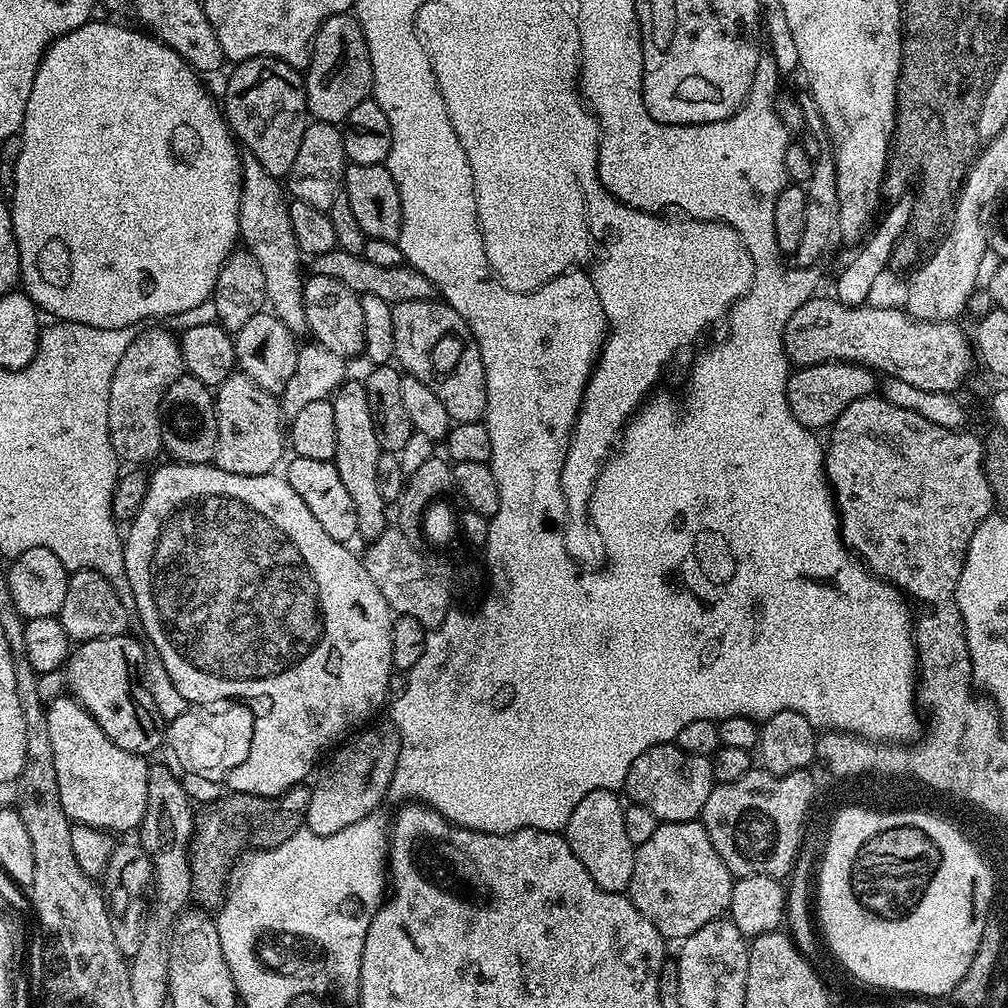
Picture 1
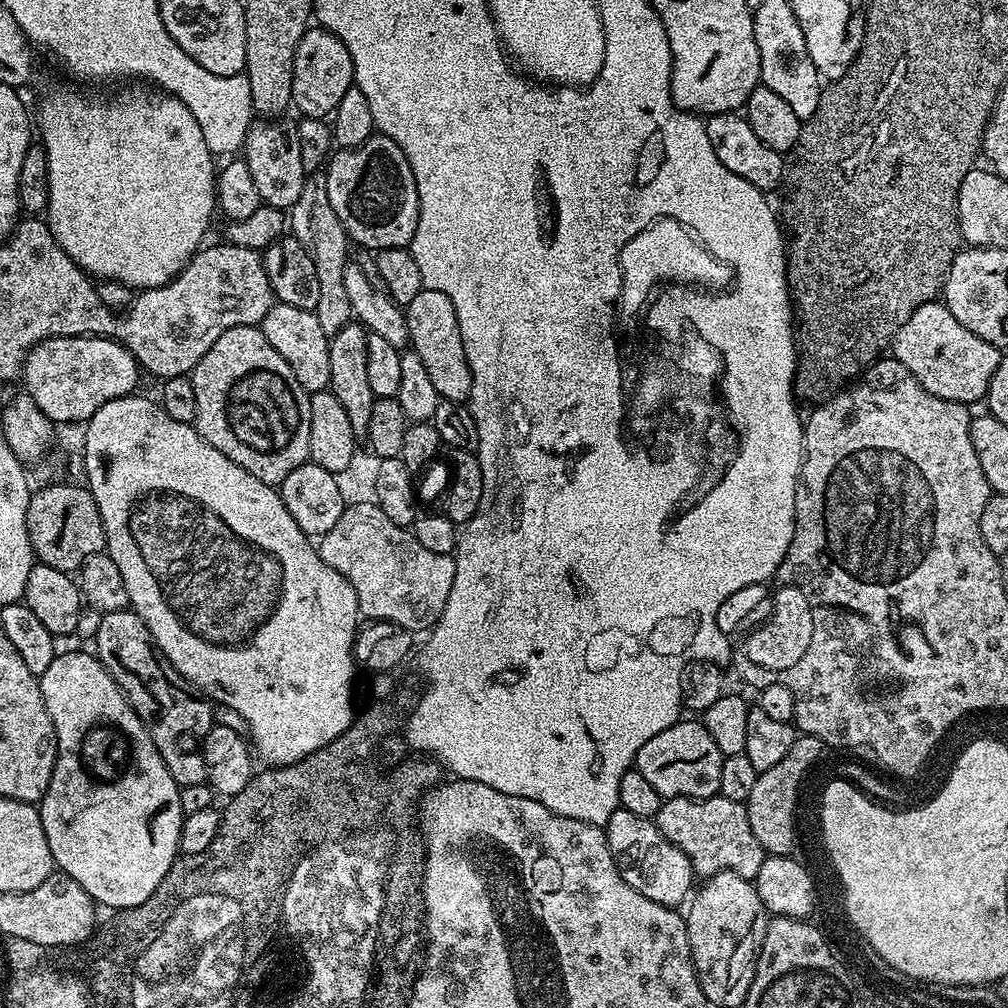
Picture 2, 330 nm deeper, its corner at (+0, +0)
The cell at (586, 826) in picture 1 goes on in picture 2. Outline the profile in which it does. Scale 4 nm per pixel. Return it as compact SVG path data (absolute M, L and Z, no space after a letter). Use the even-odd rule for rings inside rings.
M619 807L614 814L610 814L606 835L610 854L622 878L631 888L638 890L638 894L646 894L650 902L658 902L667 908L676 908L689 899L694 881L692 863L682 850L678 850L678 846L674 846L674 842L657 830L649 817L630 814L630 810Z

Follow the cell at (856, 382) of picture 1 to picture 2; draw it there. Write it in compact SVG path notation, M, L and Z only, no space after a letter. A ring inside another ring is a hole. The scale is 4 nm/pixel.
M933 302L918 306L918 310L910 314L910 318L892 339L890 352L894 359L906 366L906 370L910 370L910 374L914 374L914 378L918 378L920 385L930 394L943 400L953 400L955 404L972 406L975 400L983 401L987 397L990 378L994 378L994 370L998 370L1001 349L978 338L978 334L972 333L971 330L966 330L966 326L962 326L962 322L958 322L958 318L950 314L944 303Z

